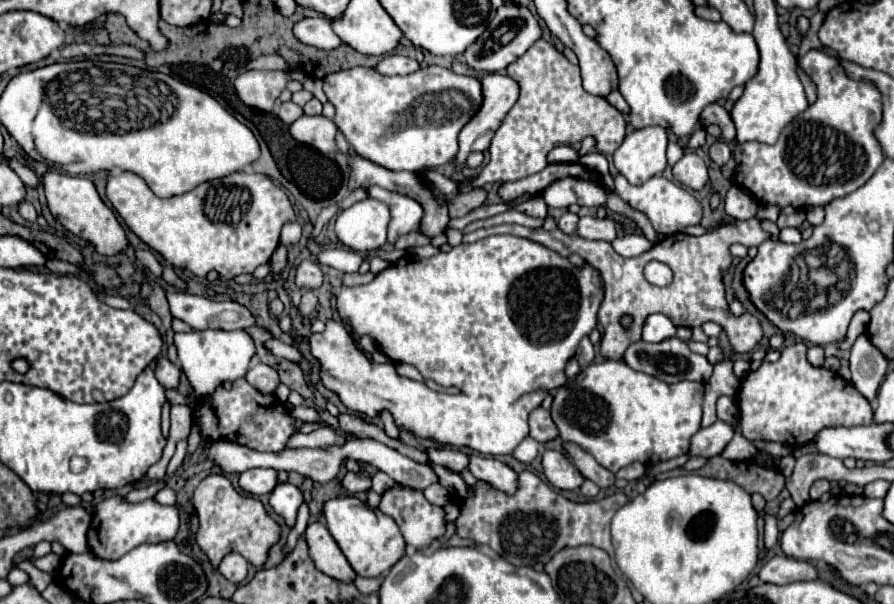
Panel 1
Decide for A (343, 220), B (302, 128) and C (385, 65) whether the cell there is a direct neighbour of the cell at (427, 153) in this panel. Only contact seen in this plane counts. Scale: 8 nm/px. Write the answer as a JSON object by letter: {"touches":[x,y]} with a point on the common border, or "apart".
{"A":"apart","B":{"touches":[335,124]},"C":{"touches":[395,74]}}

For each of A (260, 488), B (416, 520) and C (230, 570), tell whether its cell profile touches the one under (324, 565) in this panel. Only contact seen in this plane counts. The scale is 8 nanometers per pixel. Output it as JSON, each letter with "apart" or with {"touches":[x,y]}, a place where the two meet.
{"A":"apart","B":"apart","C":"apart"}

